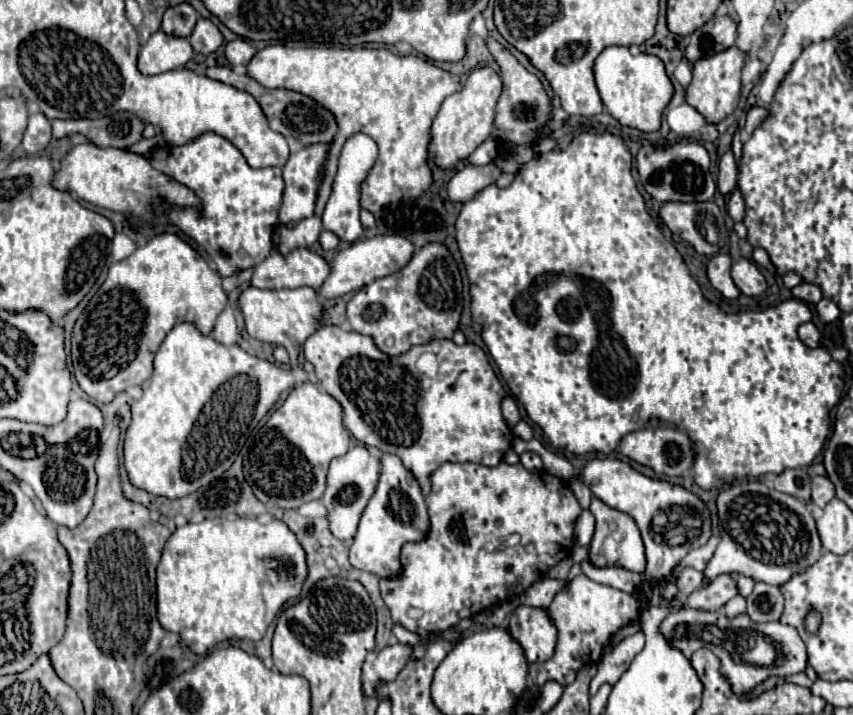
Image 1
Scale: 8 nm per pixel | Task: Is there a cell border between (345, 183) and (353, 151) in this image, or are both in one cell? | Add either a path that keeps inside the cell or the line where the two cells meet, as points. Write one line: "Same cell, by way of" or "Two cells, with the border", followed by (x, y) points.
Same cell, by way of (351, 167)

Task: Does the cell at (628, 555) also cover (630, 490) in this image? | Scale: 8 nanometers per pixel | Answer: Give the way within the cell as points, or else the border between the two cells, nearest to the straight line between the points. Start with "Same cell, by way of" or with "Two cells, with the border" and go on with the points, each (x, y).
Two cells, with the border (593, 495), (596, 498), (600, 498), (604, 504), (624, 514), (629, 514), (636, 521), (645, 548), (646, 569), (642, 574)

